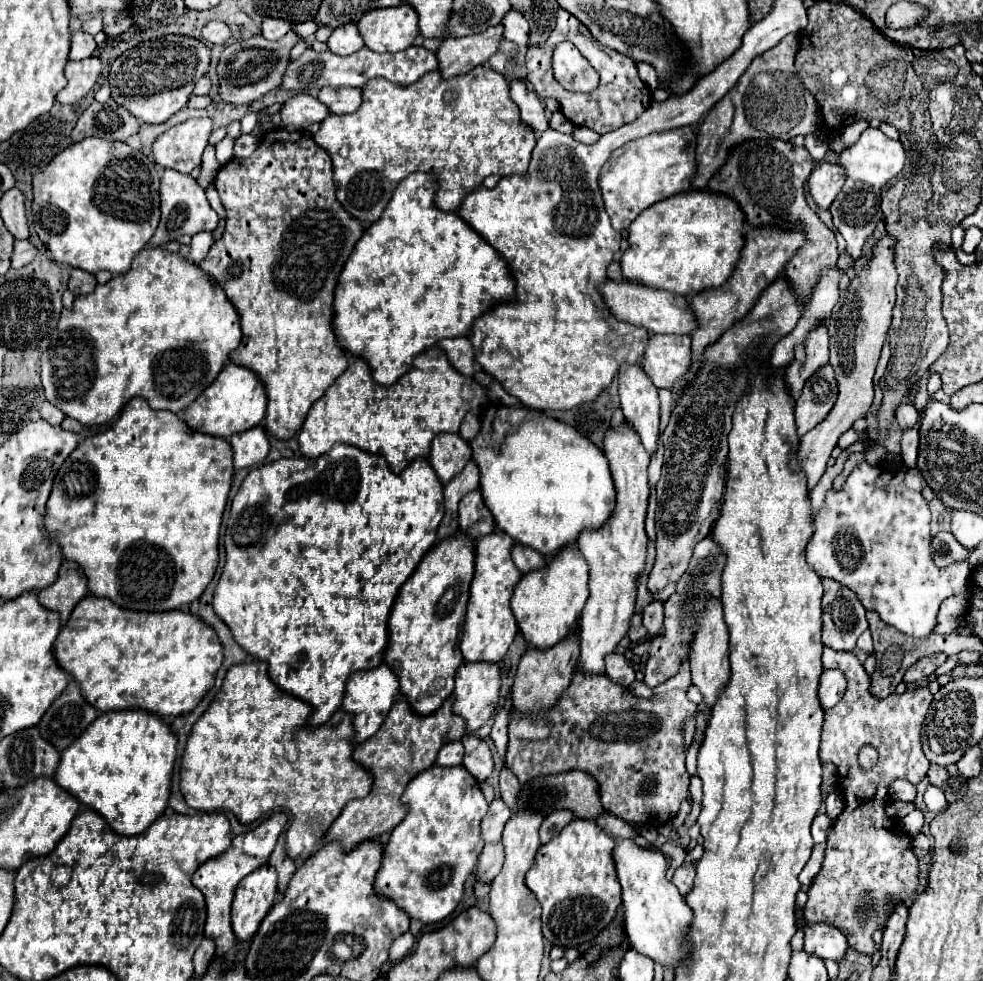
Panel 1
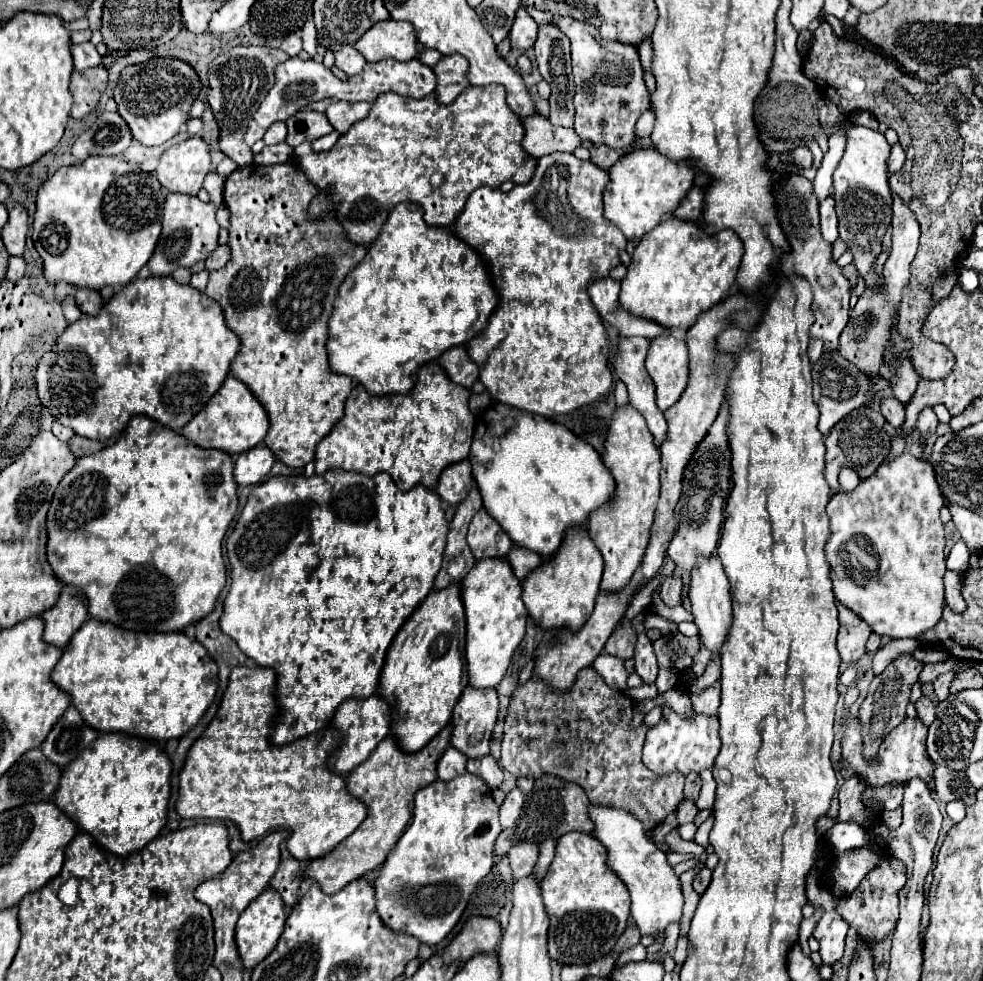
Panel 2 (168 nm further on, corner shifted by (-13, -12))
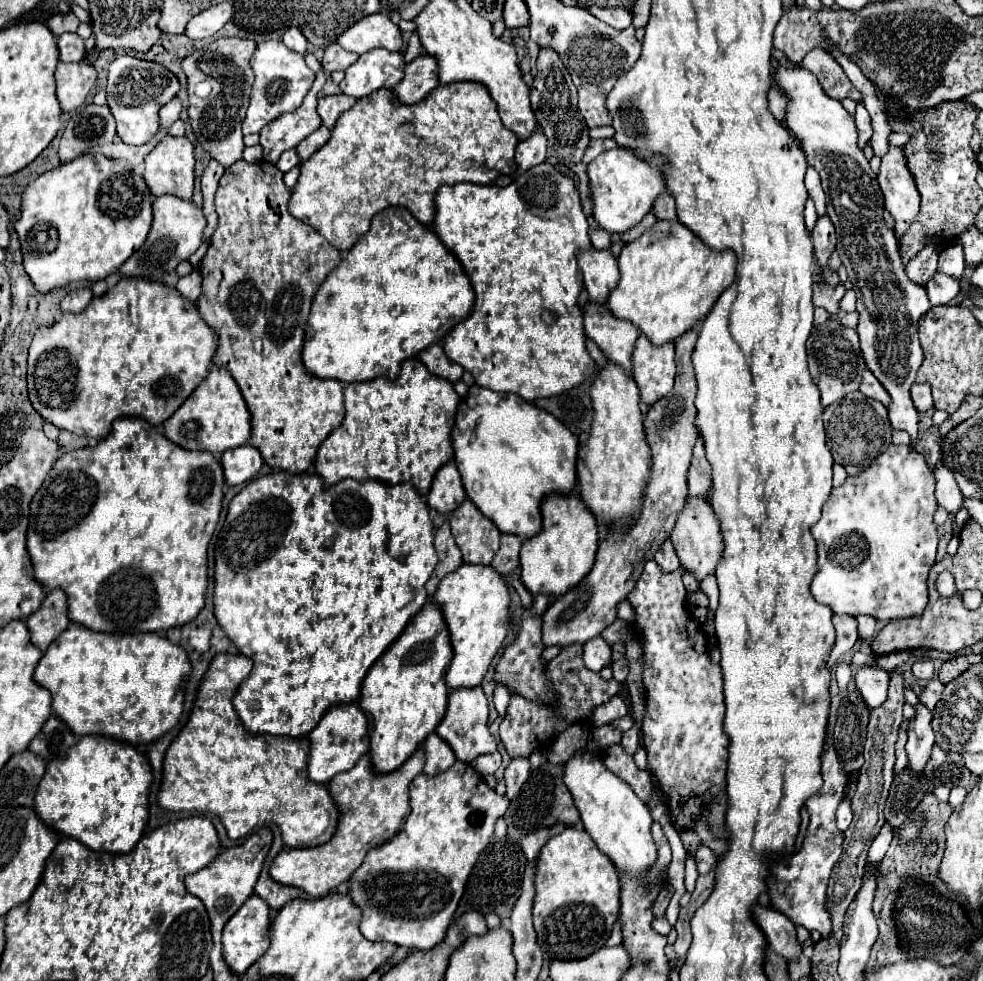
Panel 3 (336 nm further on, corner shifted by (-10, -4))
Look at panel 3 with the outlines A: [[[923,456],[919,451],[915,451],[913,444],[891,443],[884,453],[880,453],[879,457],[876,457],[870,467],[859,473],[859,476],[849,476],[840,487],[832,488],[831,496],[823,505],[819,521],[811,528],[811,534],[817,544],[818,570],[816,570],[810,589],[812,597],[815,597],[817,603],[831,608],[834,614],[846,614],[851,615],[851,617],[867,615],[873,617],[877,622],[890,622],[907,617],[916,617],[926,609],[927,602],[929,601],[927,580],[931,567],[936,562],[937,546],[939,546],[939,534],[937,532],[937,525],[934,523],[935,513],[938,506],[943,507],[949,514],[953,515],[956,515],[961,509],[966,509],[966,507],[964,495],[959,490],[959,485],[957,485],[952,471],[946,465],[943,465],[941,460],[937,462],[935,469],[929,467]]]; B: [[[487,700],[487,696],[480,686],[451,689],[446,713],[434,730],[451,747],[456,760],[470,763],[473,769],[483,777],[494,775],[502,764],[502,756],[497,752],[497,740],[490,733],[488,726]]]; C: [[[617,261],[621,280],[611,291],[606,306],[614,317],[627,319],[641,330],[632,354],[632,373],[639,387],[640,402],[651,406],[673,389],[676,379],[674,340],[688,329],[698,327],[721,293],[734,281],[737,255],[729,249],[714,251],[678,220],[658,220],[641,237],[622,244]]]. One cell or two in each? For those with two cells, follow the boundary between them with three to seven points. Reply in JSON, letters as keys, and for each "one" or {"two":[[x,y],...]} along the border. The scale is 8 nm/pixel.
{"A":{"two":[[934,469],[934,496],[938,505]]},"B":{"two":[[496,752],[479,754],[471,763]]},"C":{"two":[[641,334],[643,333],[654,344],[662,344],[669,340],[673,342]]}}

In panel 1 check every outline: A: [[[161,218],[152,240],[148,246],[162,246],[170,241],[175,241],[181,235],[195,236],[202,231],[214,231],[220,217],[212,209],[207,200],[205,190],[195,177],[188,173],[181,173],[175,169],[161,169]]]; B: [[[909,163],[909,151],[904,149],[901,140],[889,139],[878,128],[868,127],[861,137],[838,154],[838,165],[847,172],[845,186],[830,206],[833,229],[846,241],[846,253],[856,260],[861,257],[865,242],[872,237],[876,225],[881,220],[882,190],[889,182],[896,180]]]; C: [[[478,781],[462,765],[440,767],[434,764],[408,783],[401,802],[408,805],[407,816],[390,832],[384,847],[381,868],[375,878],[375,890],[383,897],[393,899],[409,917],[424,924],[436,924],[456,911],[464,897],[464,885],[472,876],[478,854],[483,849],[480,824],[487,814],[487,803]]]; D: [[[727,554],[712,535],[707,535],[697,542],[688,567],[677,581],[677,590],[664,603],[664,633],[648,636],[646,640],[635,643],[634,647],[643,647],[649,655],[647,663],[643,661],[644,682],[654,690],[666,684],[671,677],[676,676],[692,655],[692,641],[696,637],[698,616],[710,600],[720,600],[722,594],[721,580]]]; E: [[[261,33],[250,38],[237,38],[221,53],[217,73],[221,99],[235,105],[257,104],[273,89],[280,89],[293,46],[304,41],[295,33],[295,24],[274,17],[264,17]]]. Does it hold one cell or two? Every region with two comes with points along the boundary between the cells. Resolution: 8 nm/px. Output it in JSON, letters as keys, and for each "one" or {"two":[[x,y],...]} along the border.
{"A":"one","B":"one","C":"one","D":"one","E":{"two":[[290,24],[288,31],[276,40],[269,40],[262,34],[259,34]]}}

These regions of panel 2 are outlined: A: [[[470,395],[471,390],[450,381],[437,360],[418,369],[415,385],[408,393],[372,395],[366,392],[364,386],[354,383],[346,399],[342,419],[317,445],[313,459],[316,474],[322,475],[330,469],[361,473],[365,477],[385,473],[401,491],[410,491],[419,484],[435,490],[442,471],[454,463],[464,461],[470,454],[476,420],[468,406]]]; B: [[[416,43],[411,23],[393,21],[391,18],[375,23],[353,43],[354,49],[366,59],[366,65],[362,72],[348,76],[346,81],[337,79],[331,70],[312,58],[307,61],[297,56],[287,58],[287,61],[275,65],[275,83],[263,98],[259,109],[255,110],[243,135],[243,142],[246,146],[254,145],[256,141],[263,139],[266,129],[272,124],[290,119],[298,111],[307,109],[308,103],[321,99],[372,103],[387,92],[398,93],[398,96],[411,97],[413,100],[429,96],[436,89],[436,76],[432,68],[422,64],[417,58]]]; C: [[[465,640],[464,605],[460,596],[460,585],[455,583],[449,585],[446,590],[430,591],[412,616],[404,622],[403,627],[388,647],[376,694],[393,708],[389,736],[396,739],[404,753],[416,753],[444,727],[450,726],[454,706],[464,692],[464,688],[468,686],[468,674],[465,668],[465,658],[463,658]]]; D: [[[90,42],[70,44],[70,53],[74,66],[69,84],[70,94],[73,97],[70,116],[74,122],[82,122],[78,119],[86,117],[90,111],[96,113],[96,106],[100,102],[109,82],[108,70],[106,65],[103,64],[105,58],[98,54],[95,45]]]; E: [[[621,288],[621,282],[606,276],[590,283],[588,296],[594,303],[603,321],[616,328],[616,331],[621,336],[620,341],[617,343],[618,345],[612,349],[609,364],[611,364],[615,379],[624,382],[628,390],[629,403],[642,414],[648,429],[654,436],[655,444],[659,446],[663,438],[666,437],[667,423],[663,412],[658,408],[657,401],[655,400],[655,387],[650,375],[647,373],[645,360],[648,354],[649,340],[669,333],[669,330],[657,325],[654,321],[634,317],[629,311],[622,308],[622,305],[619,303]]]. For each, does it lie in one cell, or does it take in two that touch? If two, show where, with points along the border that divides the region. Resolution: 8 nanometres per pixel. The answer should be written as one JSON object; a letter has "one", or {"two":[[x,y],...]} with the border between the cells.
{"A":"one","B":{"two":[[416,58],[402,61],[388,57],[374,62],[367,62]]},"C":"one","D":{"two":[[103,64],[88,68],[74,70]]},"E":{"two":[[621,337],[638,335],[648,340]]}}

